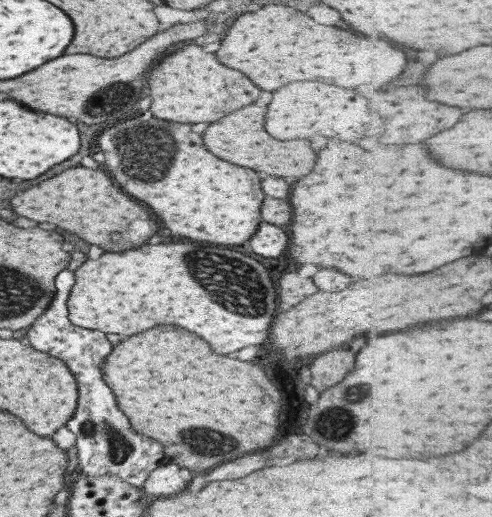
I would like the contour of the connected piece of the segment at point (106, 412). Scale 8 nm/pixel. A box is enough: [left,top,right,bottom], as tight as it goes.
[26,271,162,488]

